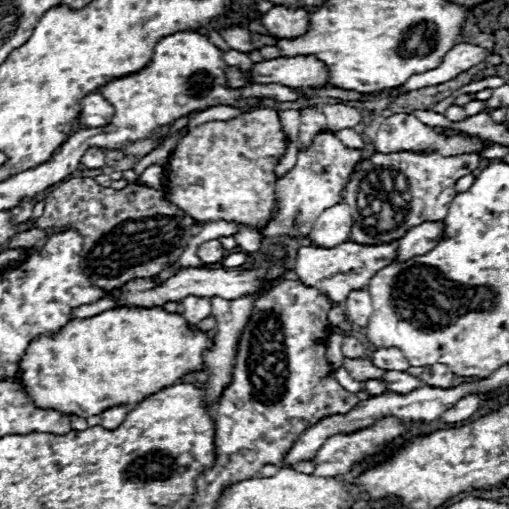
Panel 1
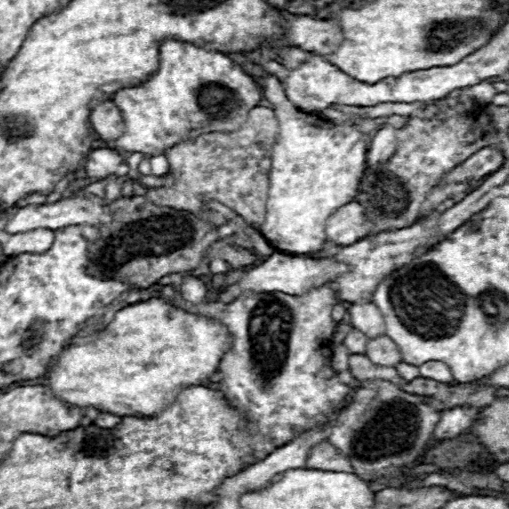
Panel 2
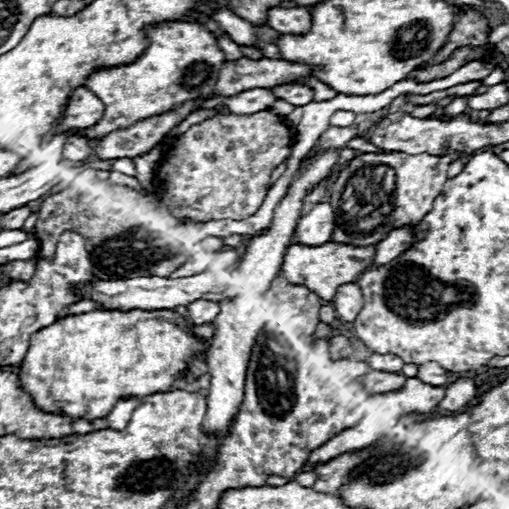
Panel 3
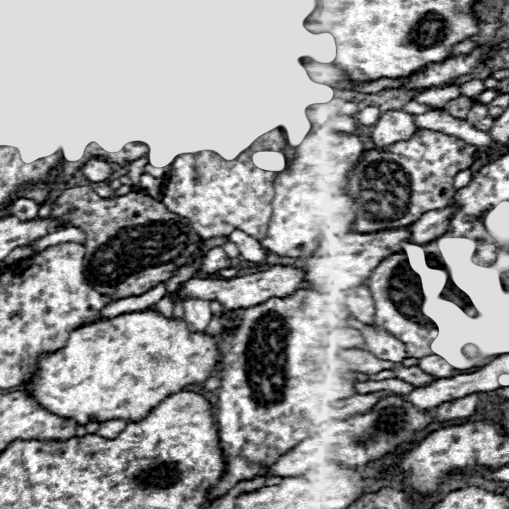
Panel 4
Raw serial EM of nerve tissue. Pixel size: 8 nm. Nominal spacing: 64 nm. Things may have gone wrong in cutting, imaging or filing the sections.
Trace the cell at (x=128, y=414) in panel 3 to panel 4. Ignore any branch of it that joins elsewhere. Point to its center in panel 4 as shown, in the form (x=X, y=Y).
(x=110, y=430)

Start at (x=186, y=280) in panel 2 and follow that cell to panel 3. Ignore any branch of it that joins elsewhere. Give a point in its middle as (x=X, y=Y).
(x=201, y=312)

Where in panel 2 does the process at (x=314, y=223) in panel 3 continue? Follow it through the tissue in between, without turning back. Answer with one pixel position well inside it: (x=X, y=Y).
(x=350, y=224)

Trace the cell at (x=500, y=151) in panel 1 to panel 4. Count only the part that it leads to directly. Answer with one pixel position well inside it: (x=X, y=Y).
(x=439, y=121)

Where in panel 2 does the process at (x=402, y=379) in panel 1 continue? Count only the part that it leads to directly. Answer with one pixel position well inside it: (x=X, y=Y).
(x=435, y=389)

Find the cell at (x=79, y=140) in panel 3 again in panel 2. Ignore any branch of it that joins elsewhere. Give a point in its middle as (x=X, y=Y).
(x=102, y=163)

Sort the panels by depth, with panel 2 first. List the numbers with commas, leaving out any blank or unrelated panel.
2, 4, 1, 3

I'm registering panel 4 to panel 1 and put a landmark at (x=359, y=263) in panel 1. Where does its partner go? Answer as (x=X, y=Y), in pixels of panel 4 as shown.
(x=357, y=255)

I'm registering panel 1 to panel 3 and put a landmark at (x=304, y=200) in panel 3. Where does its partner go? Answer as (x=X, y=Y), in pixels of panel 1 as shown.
(x=314, y=200)

